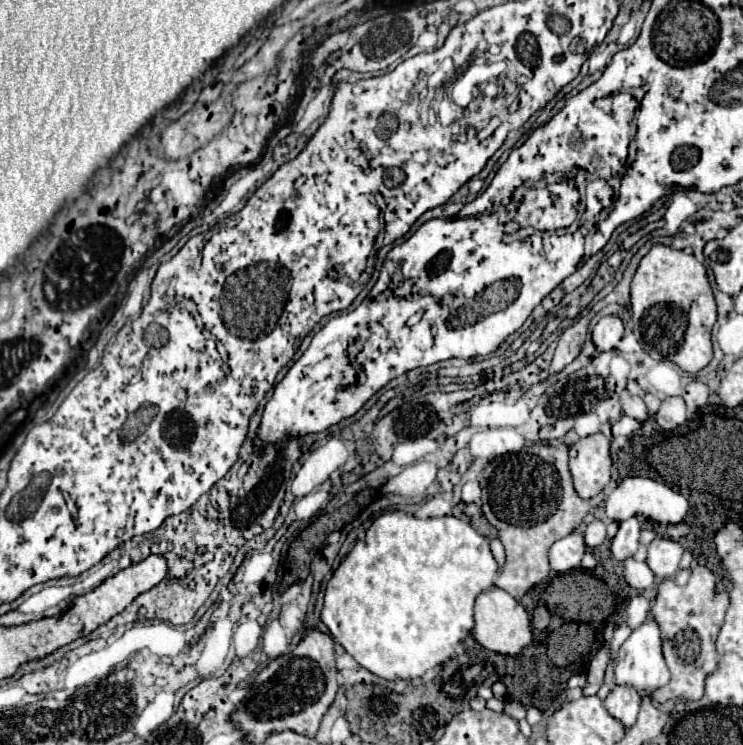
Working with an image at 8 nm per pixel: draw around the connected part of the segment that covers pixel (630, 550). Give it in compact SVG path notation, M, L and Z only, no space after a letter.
M634 517L628 519L628 521L622 521L616 537L612 539L614 559L624 563L628 557L634 557L634 553L638 551L638 537L640 537L638 521Z

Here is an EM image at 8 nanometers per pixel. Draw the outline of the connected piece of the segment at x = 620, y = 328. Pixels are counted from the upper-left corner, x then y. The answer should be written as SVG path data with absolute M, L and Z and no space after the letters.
M608 315L608 317L602 317L594 325L592 341L600 351L612 351L616 347L616 343L622 339L622 333L624 333L624 325L622 325L620 317Z

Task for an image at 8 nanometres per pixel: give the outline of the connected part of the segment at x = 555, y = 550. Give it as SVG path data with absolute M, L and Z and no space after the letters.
M574 531L550 547L550 553L548 553L550 567L554 573L566 573L566 571L578 569L584 553L586 553L584 537L578 531Z

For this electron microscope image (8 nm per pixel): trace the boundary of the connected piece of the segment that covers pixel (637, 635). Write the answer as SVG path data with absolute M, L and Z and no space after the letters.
M648 617L648 621L644 621L638 629L634 629L632 635L620 647L618 667L616 667L616 683L630 685L642 695L644 691L652 693L656 687L662 687L664 683L668 683L668 679L670 679L670 673L668 673L664 653L662 653L660 625L654 617Z

